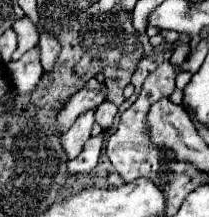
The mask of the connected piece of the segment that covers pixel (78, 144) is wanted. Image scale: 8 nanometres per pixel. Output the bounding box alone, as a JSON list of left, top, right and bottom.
[62,109,94,159]

